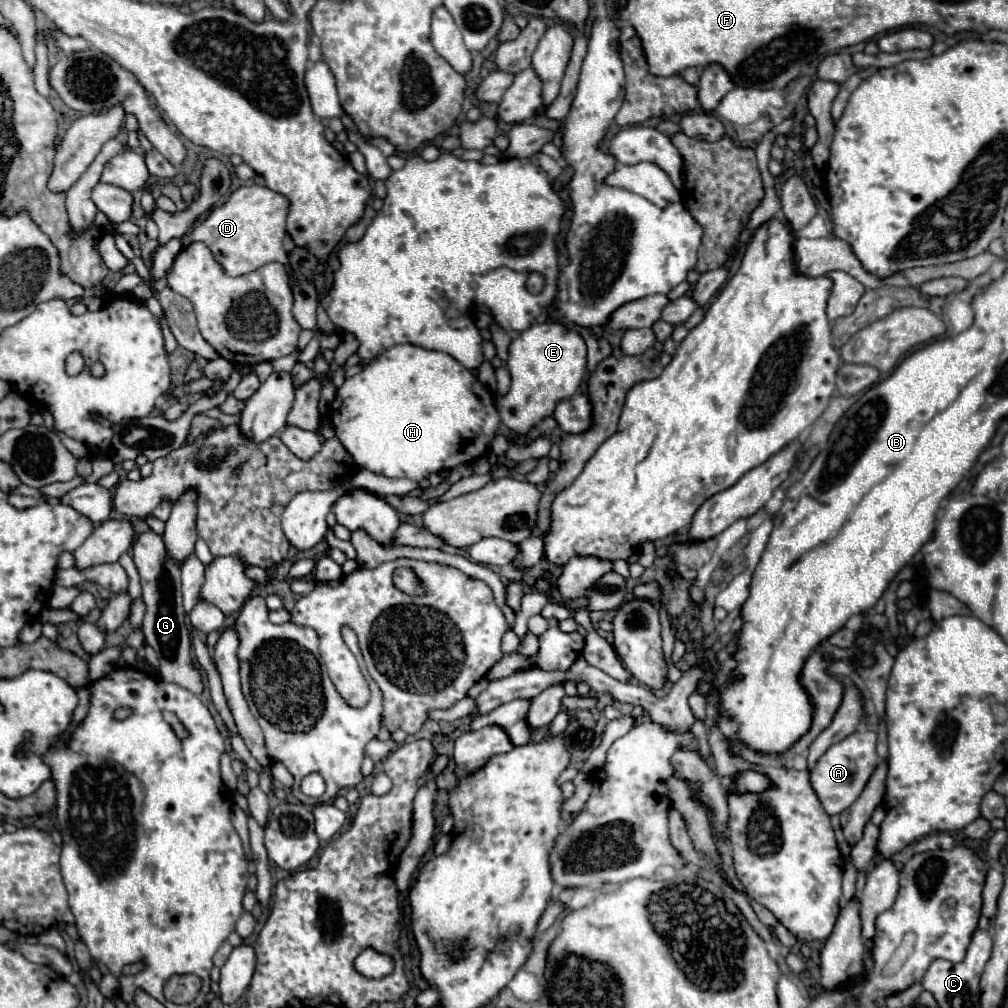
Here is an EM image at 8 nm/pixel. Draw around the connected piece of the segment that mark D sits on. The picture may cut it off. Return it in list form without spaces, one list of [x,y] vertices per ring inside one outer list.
[[[239,187],[223,205],[213,207],[207,219],[199,223],[185,239],[205,243],[223,271],[231,277],[251,273],[273,261],[287,265],[287,253],[283,249],[287,207],[287,199],[267,187]]]

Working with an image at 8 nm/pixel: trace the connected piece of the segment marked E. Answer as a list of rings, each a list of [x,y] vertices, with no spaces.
[[[535,323],[529,329],[525,329],[519,337],[515,337],[511,341],[511,347],[509,347],[507,369],[511,373],[511,389],[509,389],[507,395],[495,399],[497,411],[501,413],[501,421],[513,433],[525,437],[539,421],[543,421],[547,417],[553,417],[553,411],[555,411],[559,401],[571,399],[577,393],[579,383],[585,375],[585,363],[587,363],[587,349],[585,349],[583,337],[577,331],[567,329],[559,323],[541,323],[541,325]]]

